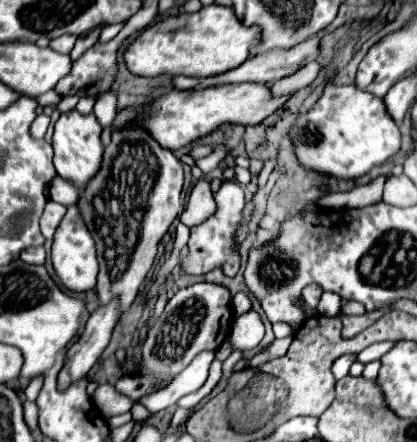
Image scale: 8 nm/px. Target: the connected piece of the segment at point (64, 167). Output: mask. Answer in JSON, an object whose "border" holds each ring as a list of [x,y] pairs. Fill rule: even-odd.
{"border":[[[71,110],[67,114],[61,114],[61,118],[55,124],[55,134],[53,134],[53,164],[57,174],[71,182],[77,190],[85,190],[89,180],[99,172],[101,160],[103,160],[103,144],[101,144],[101,124],[93,114],[83,116],[77,110]]]}

